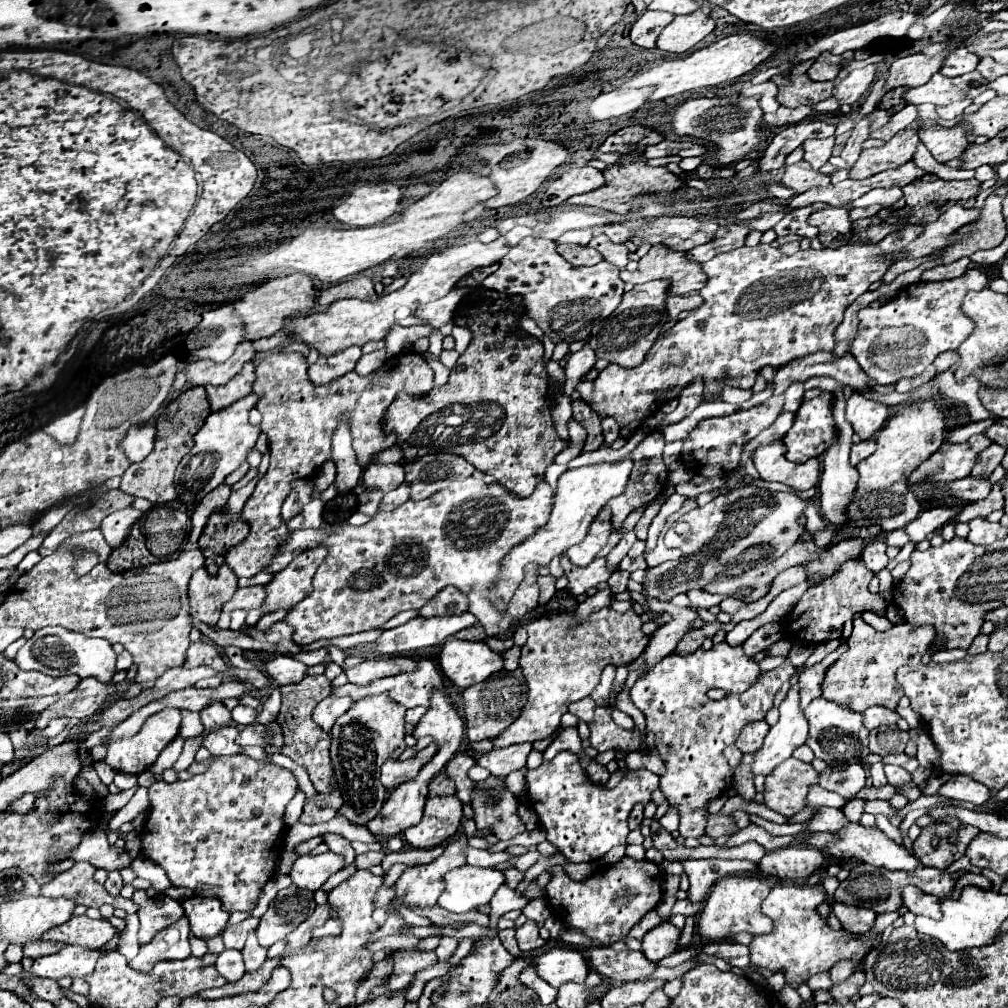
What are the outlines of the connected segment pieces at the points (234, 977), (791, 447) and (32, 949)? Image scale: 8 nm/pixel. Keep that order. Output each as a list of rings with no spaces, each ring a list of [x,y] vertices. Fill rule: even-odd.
[[[225,949],[215,963],[215,969],[219,971],[219,975],[223,975],[229,983],[235,983],[243,977],[243,959],[241,959],[241,951],[237,949]]]
[[[823,391],[815,397],[805,397],[795,413],[793,427],[783,437],[787,447],[787,459],[793,463],[805,463],[811,457],[821,455],[835,437],[835,421],[831,415],[833,393]]]
[[[37,939],[37,941],[29,941],[29,943],[23,947],[23,953],[25,953],[25,957],[37,959],[37,957],[53,955],[53,953],[61,951],[63,945],[65,945],[65,943],[55,943],[55,941],[43,941],[43,939]]]

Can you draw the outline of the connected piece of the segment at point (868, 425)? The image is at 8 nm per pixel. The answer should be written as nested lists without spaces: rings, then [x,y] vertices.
[[[853,393],[847,399],[847,421],[861,439],[871,439],[889,419],[889,407],[879,401],[871,401],[861,393]]]

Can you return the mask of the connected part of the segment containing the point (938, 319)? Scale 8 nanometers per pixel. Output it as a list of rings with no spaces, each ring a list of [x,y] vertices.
[[[967,269],[963,277],[959,279],[951,279],[951,281],[939,281],[939,283],[913,283],[909,287],[905,287],[903,291],[899,291],[897,297],[893,297],[887,305],[883,307],[865,307],[859,311],[859,331],[857,337],[851,345],[851,353],[857,359],[857,363],[863,367],[863,371],[875,379],[879,385],[889,385],[889,383],[897,383],[903,377],[913,377],[913,375],[921,375],[923,369],[933,363],[933,359],[949,349],[957,349],[973,331],[973,323],[971,319],[967,319],[961,313],[961,301],[963,295],[969,289],[983,289],[987,287],[987,275],[981,273],[979,269]]]

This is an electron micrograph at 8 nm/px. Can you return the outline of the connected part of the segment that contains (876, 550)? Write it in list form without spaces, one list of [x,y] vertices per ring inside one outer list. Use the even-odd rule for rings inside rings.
[[[873,539],[865,549],[863,549],[863,561],[865,561],[865,565],[873,571],[873,573],[877,573],[879,569],[883,569],[883,567],[887,567],[887,563],[889,563],[889,559],[887,559],[887,555],[885,555],[885,549],[887,549],[887,543],[885,543],[885,539]]]

